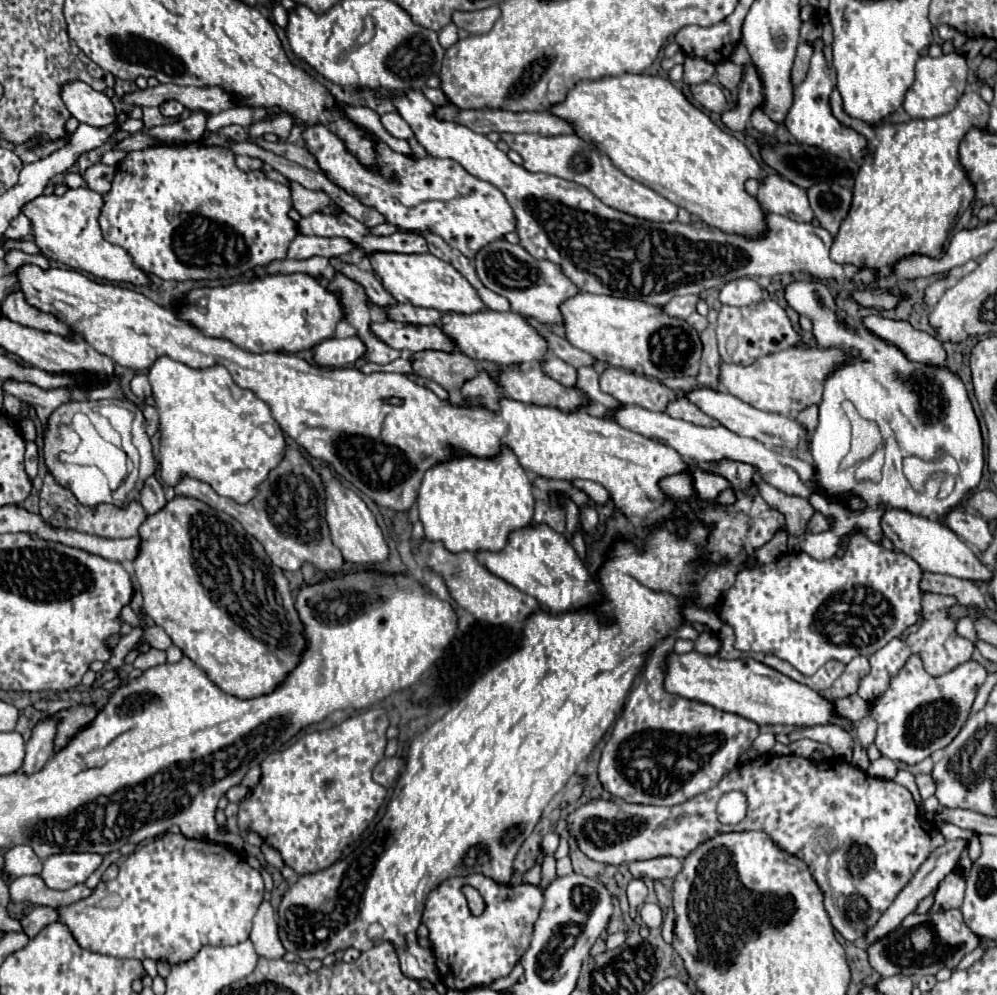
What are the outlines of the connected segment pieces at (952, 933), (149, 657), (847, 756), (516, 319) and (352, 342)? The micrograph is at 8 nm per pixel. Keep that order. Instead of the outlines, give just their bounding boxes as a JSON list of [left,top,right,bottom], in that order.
[[866,910,980,978],[134,648,166,670],[790,724,854,762],[440,310,548,364],[312,336,366,368]]

